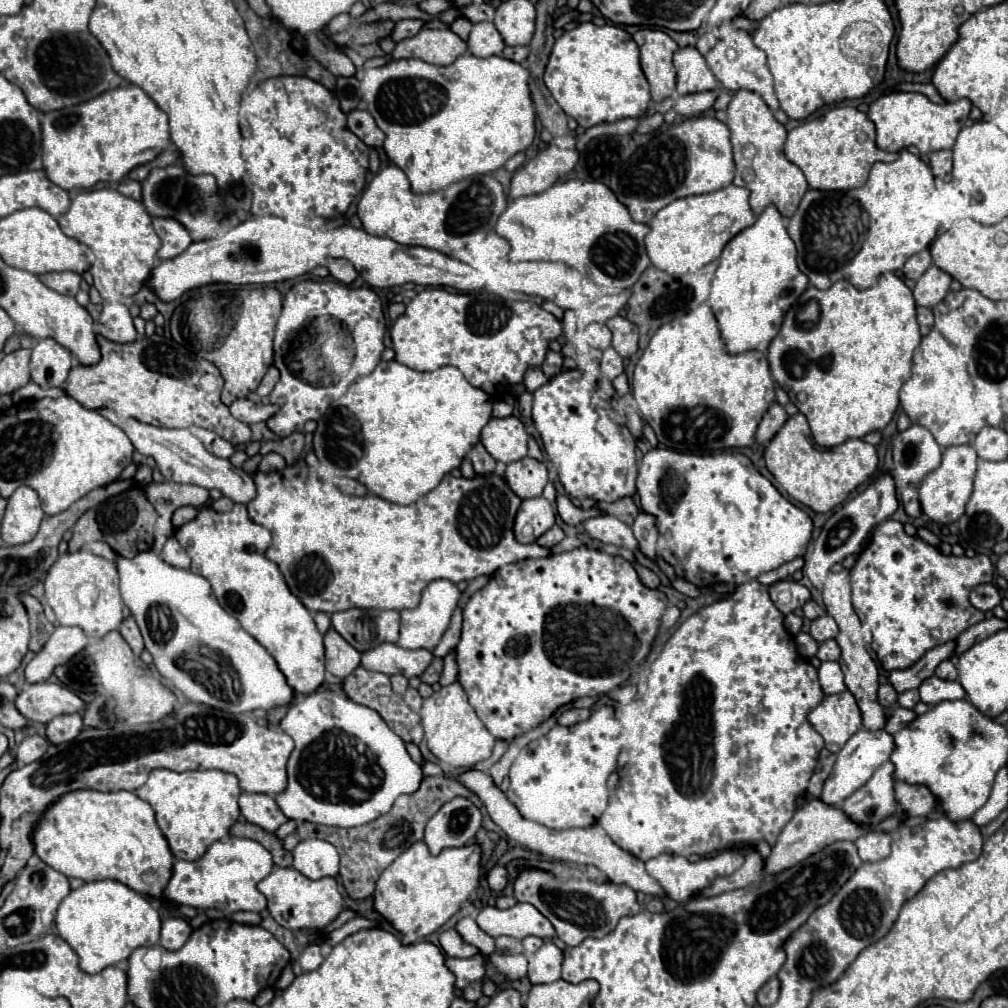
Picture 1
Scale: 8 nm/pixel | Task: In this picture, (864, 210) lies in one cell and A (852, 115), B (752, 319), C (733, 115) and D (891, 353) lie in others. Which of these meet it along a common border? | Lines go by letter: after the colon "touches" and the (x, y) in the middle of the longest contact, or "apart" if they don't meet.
A: touches (857, 186)
B: touches (797, 253)
C: touches (798, 204)
D: touches (852, 283)

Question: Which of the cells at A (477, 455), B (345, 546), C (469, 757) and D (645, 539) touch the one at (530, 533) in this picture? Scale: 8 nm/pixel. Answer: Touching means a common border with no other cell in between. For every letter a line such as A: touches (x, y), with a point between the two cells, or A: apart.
A: apart
B: touches (514, 531)
C: apart
D: apart

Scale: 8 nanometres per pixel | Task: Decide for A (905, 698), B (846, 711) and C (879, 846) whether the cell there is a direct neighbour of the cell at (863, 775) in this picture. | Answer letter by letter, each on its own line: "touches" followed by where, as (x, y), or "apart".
A: apart
B: touches (847, 740)
C: apart

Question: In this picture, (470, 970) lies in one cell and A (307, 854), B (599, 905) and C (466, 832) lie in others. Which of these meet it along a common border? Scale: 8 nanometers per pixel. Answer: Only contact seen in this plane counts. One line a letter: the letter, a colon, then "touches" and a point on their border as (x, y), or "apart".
A: apart
B: apart
C: apart

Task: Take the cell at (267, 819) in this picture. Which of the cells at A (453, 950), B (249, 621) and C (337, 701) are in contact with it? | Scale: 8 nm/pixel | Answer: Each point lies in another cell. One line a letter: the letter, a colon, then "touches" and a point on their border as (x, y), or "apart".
A: apart
B: apart
C: touches (280, 808)

